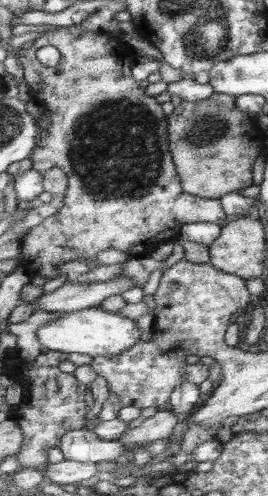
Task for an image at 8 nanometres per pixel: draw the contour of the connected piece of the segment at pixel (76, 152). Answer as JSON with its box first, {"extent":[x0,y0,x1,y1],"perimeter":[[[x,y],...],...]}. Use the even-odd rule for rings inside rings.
{"extent":[17,27,231,280],"perimeter":[[[68,27],[57,28],[56,30],[50,30],[46,35],[36,38],[32,42],[32,47],[29,49],[18,49],[17,60],[21,62],[23,71],[25,74],[25,80],[30,86],[30,92],[33,95],[35,101],[45,106],[48,113],[50,113],[50,125],[41,132],[40,142],[37,148],[34,150],[31,156],[32,168],[39,170],[40,172],[49,171],[51,168],[62,168],[69,174],[69,187],[65,193],[65,206],[58,211],[55,216],[46,218],[42,224],[35,226],[28,231],[28,234],[22,239],[22,256],[26,260],[32,260],[32,262],[26,262],[28,266],[27,271],[29,276],[45,276],[49,280],[59,278],[60,275],[56,273],[58,266],[70,262],[70,260],[78,260],[79,258],[93,259],[96,254],[100,252],[106,252],[110,248],[121,250],[131,256],[148,256],[154,247],[158,246],[162,242],[168,242],[176,239],[179,235],[179,230],[183,224],[192,224],[194,222],[215,222],[220,226],[226,226],[231,218],[226,215],[225,209],[222,208],[221,201],[219,199],[206,199],[194,197],[185,192],[185,189],[181,183],[181,176],[177,171],[177,164],[175,163],[173,153],[170,152],[170,142],[168,140],[168,119],[166,114],[162,112],[162,106],[154,96],[150,96],[146,92],[145,88],[142,88],[138,84],[138,80],[134,80],[132,76],[132,67],[136,62],[138,53],[135,52],[126,43],[115,41],[114,37],[110,34],[93,34],[84,28]],[[44,46],[55,46],[60,54],[61,60],[54,68],[48,68],[48,66],[42,66],[40,60],[36,58],[36,52]]]}

